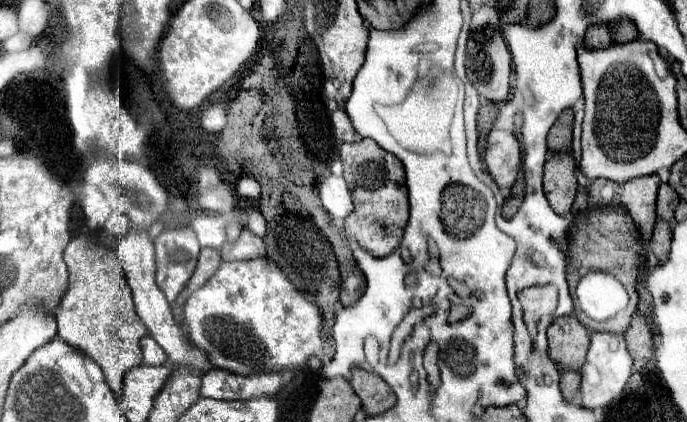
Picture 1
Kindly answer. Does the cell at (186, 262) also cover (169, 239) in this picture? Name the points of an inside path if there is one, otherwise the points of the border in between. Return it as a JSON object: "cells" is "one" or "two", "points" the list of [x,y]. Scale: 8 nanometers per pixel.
{"cells":"one","points":[[182,258]]}

